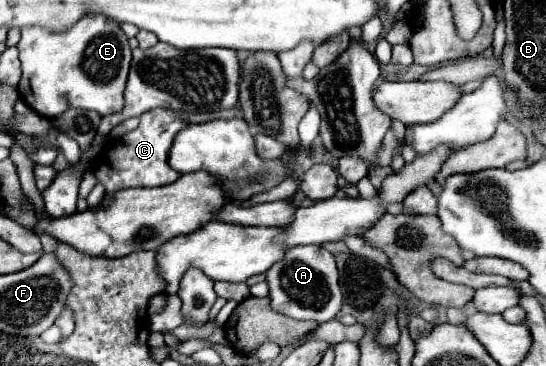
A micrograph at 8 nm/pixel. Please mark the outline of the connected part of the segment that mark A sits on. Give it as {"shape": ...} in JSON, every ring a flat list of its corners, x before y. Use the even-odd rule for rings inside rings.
{"shape":[[306,245,306,247,288,249,284,261,268,269,266,277,268,277,266,281,270,287,272,309,292,319,308,317,316,323,326,323,326,321,332,321,342,309,342,291,338,285,336,259,324,247]]}

